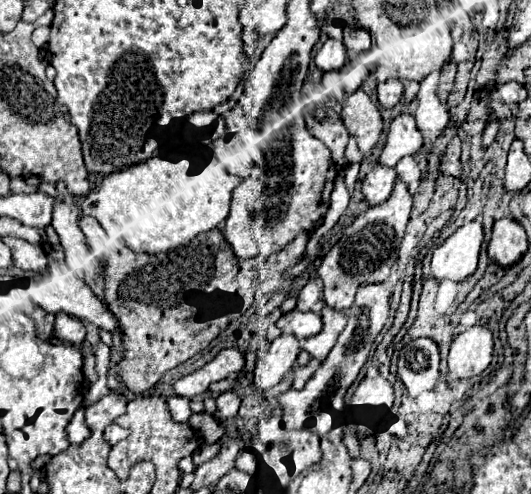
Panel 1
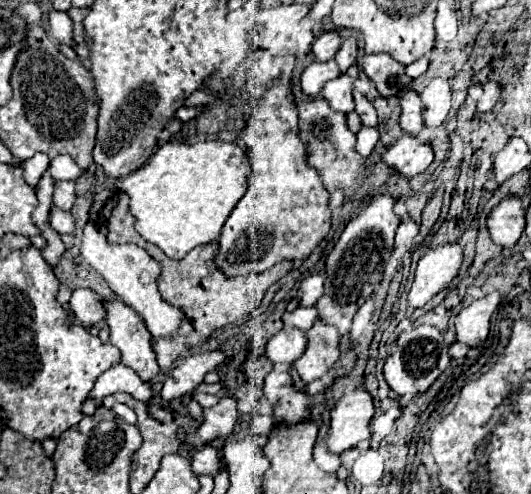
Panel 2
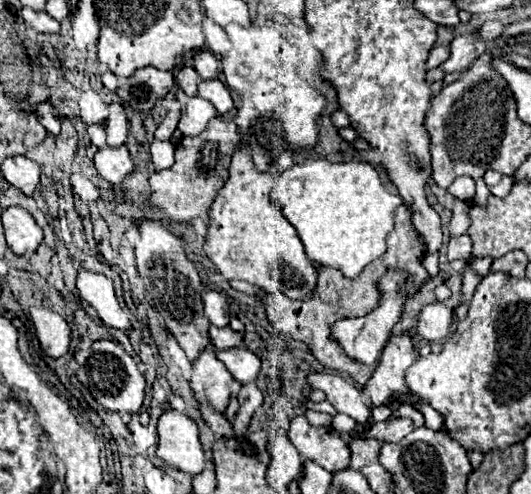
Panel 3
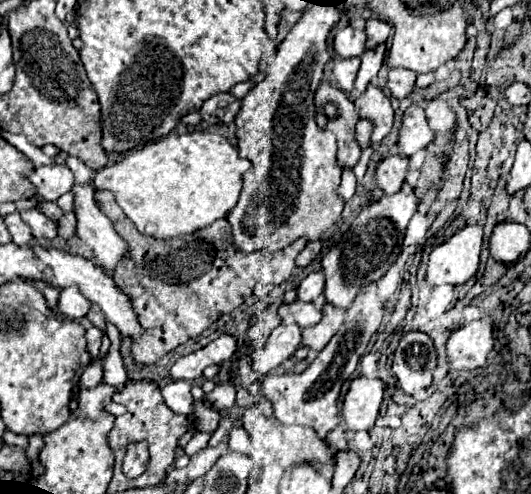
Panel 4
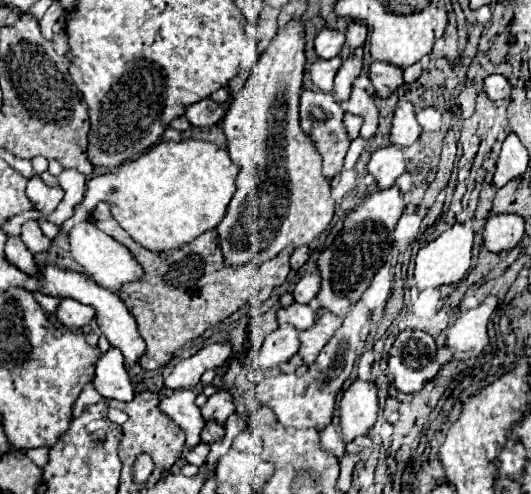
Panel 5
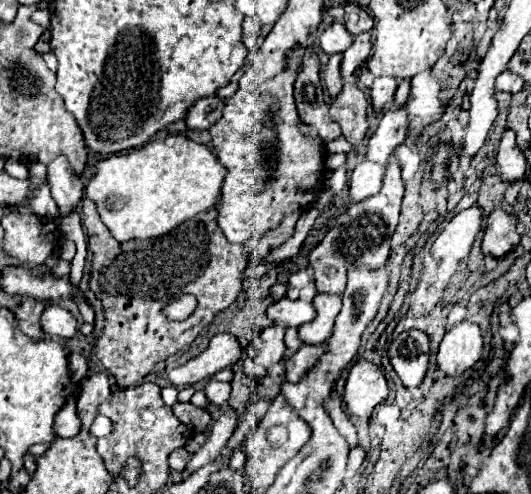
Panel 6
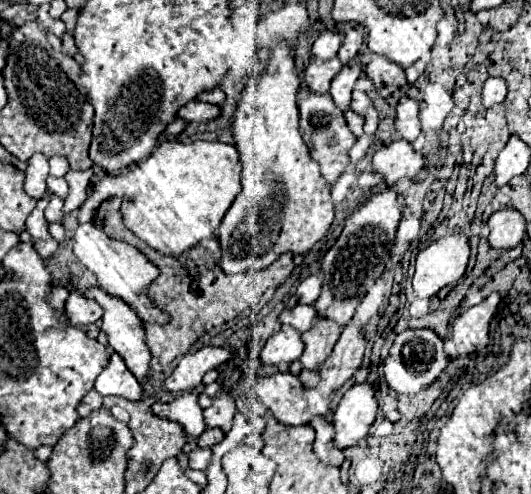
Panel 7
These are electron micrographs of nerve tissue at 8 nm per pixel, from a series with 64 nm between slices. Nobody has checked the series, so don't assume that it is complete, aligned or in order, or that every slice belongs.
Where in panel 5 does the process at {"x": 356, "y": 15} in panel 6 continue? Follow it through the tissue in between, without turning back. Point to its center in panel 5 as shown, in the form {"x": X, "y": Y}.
{"x": 355, "y": 38}

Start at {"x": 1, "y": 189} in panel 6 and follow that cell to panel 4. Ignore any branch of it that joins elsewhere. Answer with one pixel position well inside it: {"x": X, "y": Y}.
{"x": 53, "y": 181}

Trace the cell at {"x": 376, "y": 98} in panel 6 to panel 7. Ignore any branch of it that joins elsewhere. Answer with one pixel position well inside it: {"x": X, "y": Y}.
{"x": 389, "y": 76}

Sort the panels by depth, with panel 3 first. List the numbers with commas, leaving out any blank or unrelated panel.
3, 2, 7, 5, 4, 1, 6

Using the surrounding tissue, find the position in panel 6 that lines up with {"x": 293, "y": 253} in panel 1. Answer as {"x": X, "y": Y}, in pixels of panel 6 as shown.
{"x": 286, "y": 244}

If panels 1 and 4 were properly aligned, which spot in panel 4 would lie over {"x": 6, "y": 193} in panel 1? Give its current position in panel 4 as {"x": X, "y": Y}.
{"x": 21, "y": 163}

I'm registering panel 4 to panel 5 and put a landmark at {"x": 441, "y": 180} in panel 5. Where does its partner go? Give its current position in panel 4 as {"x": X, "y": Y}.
{"x": 453, "y": 185}

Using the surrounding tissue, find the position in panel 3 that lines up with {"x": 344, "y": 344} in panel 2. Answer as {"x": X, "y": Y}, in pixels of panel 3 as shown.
{"x": 185, "y": 361}

